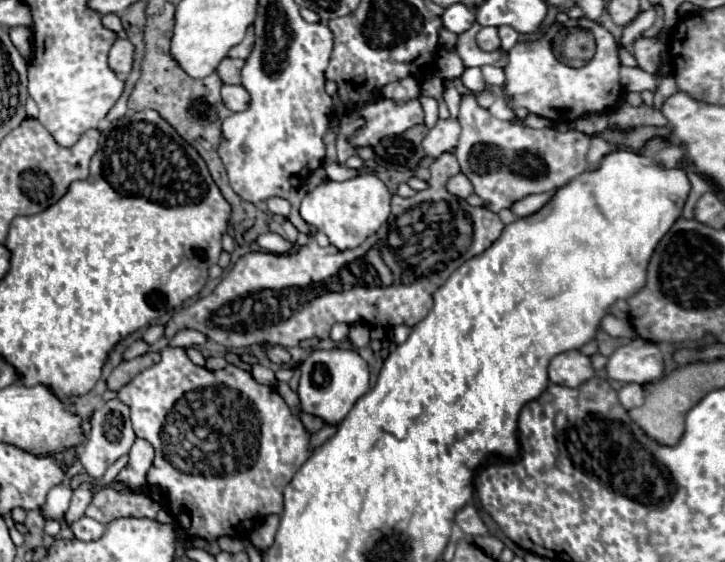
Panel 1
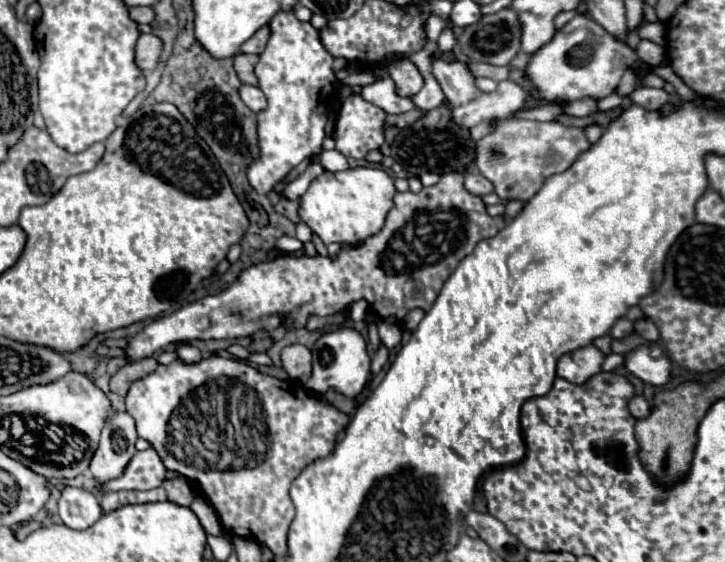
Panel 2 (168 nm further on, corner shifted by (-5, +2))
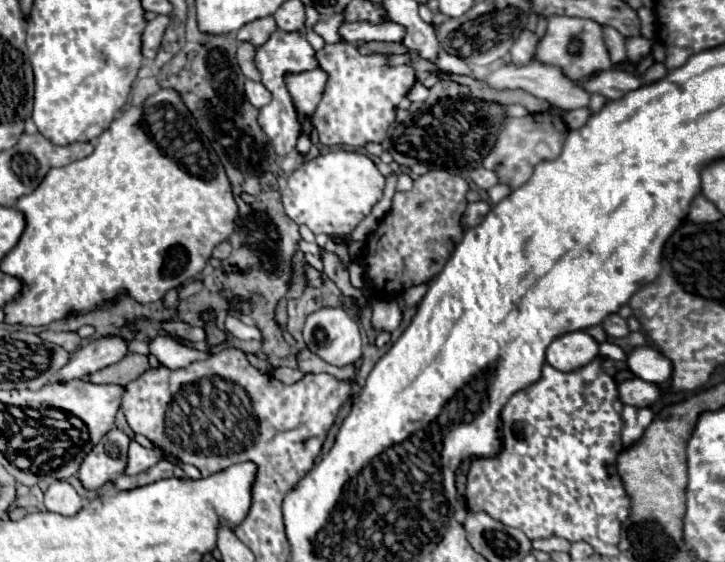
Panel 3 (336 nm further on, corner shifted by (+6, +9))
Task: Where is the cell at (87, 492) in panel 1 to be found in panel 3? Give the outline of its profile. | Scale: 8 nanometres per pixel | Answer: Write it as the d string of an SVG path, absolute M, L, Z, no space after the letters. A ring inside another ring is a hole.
M130 442L128 448L128 464L126 464L126 474L136 476L148 468L152 468L158 462L158 454L154 450L148 450L136 442Z

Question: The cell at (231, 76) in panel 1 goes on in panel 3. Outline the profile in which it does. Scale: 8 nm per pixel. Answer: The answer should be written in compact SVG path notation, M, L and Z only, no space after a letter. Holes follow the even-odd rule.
M242 42L242 44L238 46L236 58L238 58L238 66L240 66L240 70L242 70L242 74L244 74L246 78L250 78L250 80L260 80L260 72L258 72L256 66L254 66L254 52L256 52L256 48L254 48L252 44Z

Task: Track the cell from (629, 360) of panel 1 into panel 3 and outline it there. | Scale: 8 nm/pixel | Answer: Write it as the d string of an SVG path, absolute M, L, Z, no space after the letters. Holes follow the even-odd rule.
M638 346L626 358L628 370L644 382L662 384L672 374L672 364L652 346Z

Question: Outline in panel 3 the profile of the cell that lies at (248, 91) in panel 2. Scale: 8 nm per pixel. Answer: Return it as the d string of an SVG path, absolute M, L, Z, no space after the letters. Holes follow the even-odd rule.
M246 80L244 90L246 90L246 96L248 96L250 104L256 106L256 108L262 108L262 106L266 106L270 102L270 92L260 82Z

